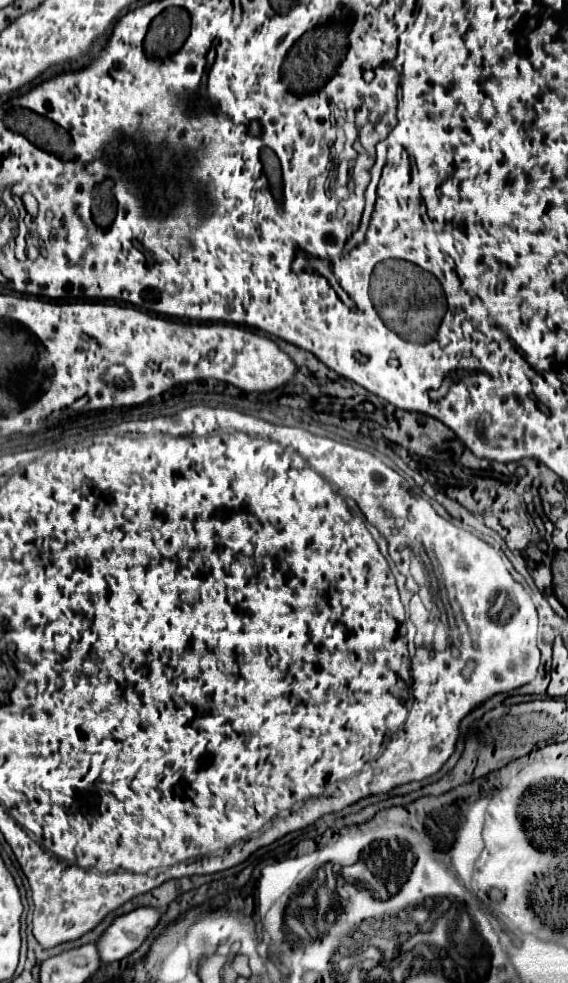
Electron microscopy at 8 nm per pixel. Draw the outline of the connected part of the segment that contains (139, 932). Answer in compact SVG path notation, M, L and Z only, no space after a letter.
M143 906L131 910L129 914L117 916L97 942L101 960L115 962L133 954L145 942L149 932L159 924L161 914L163 912L153 906Z

